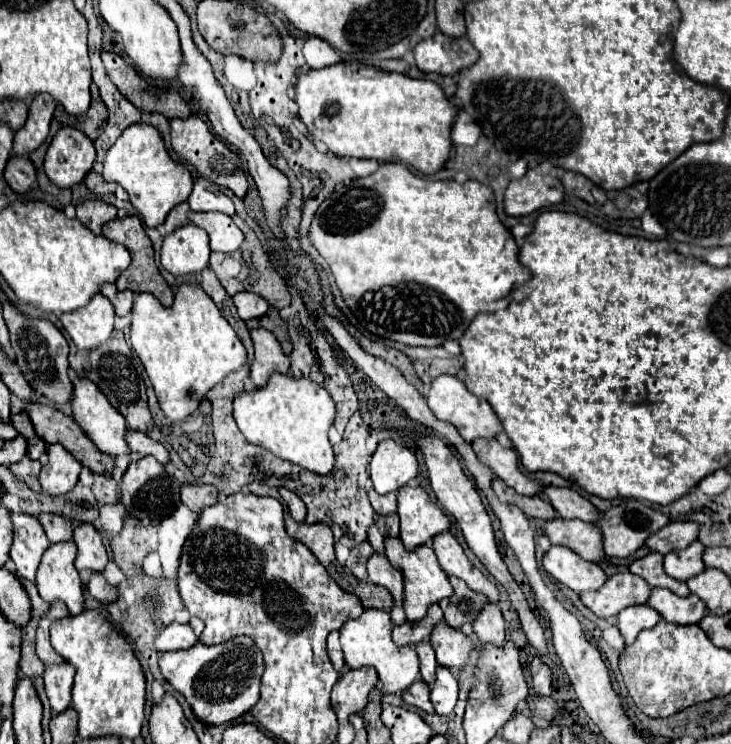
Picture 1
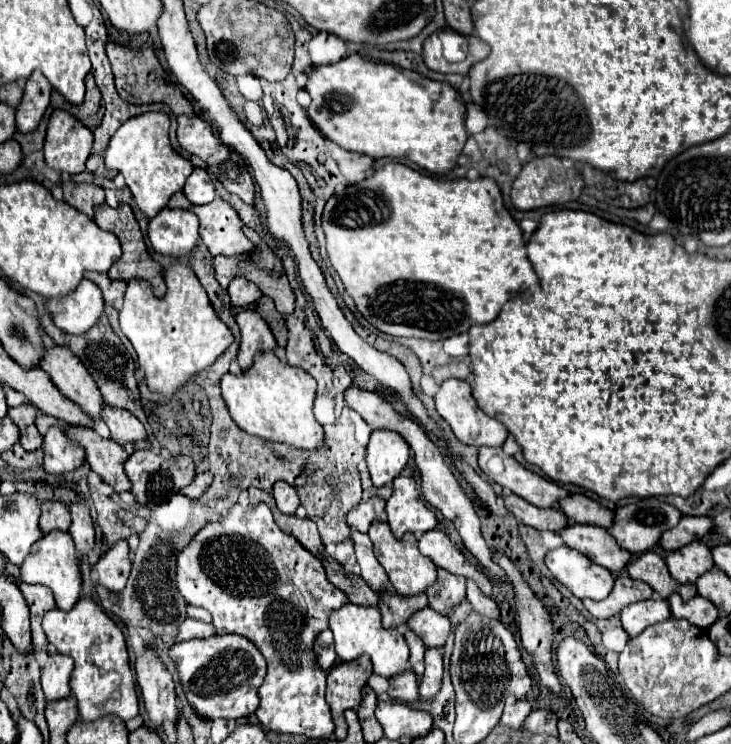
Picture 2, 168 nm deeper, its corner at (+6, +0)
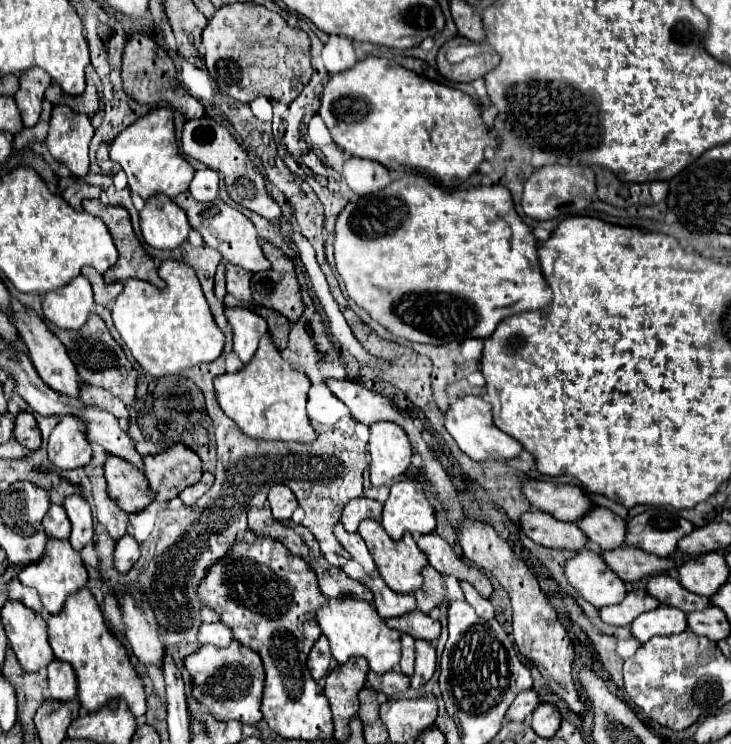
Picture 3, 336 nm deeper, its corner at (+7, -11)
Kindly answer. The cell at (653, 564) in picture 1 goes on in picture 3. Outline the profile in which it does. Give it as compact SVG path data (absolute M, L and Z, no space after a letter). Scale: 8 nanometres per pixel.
M666 573L652 575L648 579L648 583L646 583L646 591L654 599L658 599L662 605L676 607L676 609L680 609L684 613L690 613L690 611L696 611L696 609L700 611L700 609L708 607L708 597L686 591L676 579L672 579Z

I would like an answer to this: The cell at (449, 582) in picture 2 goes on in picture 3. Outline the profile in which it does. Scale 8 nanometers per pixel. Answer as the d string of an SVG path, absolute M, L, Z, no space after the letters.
M430 565L424 569L424 587L420 587L420 591L414 591L414 597L416 597L418 609L422 613L430 613L434 607L438 607L444 601L444 597L446 597L444 579Z

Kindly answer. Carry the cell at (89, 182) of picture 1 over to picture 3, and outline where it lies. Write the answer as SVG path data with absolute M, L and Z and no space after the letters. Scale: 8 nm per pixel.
M104 145L102 149L98 149L96 163L98 163L98 167L102 169L102 173L106 173L106 175L116 175L116 173L122 169L118 163L112 163L112 161L110 161L110 157L108 157L108 147L106 147L106 145Z

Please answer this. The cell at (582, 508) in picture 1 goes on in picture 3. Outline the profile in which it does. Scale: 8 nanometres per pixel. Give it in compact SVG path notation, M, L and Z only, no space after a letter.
M592 507L578 521L578 527L588 537L588 541L596 543L600 549L616 549L624 543L626 521L614 515L610 509Z

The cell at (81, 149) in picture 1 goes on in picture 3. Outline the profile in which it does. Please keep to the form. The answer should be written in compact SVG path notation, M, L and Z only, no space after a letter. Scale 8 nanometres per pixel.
M64 105L52 109L46 145L52 157L68 167L72 177L88 175L88 145L92 135L94 127L86 115L72 113Z

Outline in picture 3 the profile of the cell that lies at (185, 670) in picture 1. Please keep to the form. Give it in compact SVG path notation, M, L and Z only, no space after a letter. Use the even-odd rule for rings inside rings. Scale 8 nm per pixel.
M220 621L202 625L198 629L198 641L202 643L202 647L182 659L188 675L192 677L194 699L206 711L210 711L210 715L216 721L226 723L226 721L234 719L234 721L240 721L246 725L256 725L262 719L260 699L262 699L262 689L264 689L264 669L262 669L260 657L252 649L232 641L232 633ZM208 643L216 645L216 647L208 647ZM224 645L228 645L228 647L224 647ZM238 687L242 691L240 697L236 697Z

